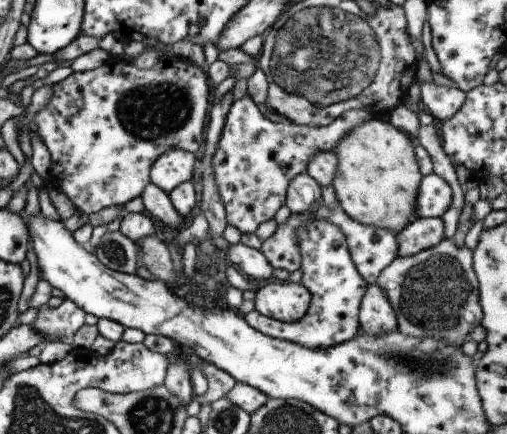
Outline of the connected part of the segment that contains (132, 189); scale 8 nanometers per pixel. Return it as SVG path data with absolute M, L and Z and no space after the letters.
M166 55L160 59L149 69L139 69L133 62L126 61L125 59L112 58L110 61L104 62L96 70L87 70L84 72L73 72L64 80L53 85L53 97L49 99L49 103L35 113L33 122L37 125L39 135L50 150L51 158L51 175L55 179L55 185L67 194L71 199L71 203L76 207L79 213L97 213L103 208L125 205L131 199L141 196L145 187L150 184L150 169L151 166L159 159L162 153L167 153L171 149L183 149L195 153L203 139L205 138L204 127L207 124L207 107L209 105L209 83L206 75L205 68L198 64L191 63L188 60L179 59Z

